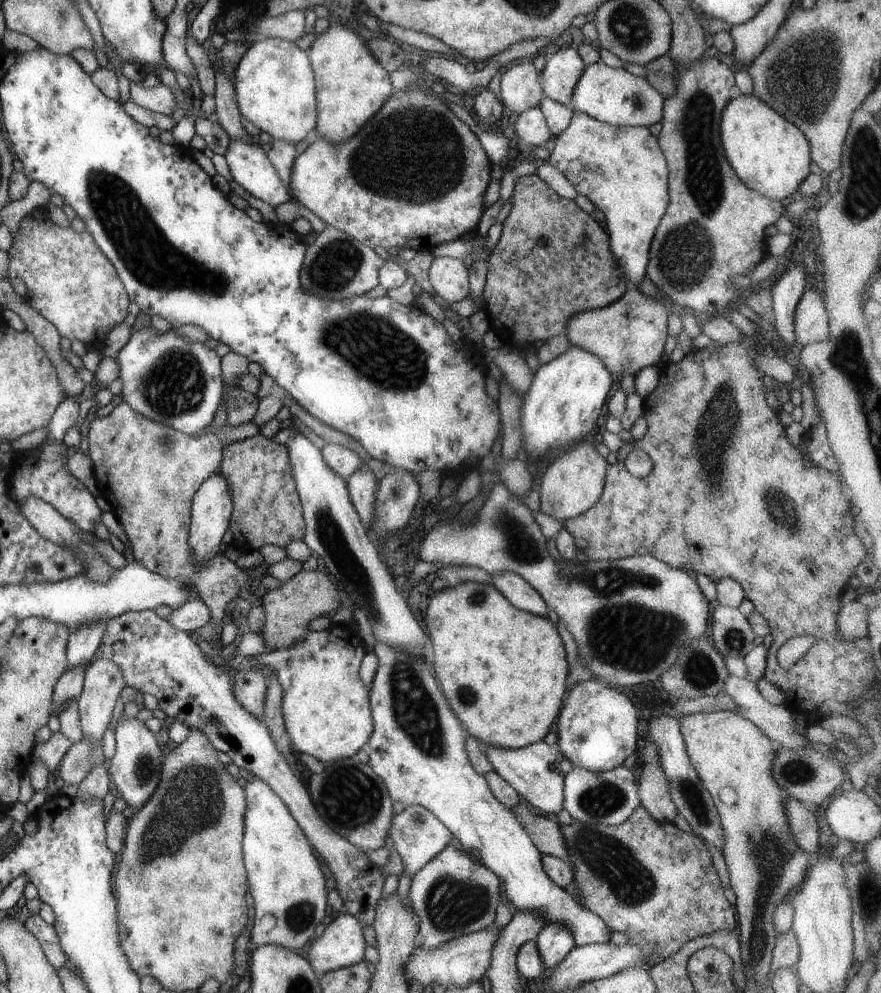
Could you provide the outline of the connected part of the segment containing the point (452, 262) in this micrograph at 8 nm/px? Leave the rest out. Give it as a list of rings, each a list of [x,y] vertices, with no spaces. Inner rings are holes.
[[[434,257],[429,268],[427,286],[445,306],[460,302],[470,290],[466,264],[454,257]]]

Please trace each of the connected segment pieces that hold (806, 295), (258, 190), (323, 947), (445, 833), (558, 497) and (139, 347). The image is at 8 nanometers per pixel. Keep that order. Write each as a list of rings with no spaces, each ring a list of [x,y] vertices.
[[[808,286],[796,305],[795,334],[803,346],[829,338],[829,316],[823,295],[816,287]]]
[[[229,138],[228,141],[224,158],[233,180],[252,196],[268,202],[274,208],[291,200],[290,190],[259,143],[251,143],[245,138]]]
[[[346,912],[335,915],[334,920],[325,926],[323,934],[313,942],[306,953],[306,958],[313,966],[318,977],[331,970],[339,969],[364,959],[364,950],[366,950],[367,944],[362,928],[363,926],[358,922],[358,919]]]
[[[410,805],[402,810],[402,812],[395,813],[393,816],[390,830],[390,836],[392,837],[393,844],[401,856],[403,862],[403,872],[399,876],[399,885],[397,888],[398,896],[405,902],[405,905],[414,913],[414,910],[411,908],[411,902],[409,899],[409,890],[413,881],[413,876],[418,872],[431,858],[436,856],[438,851],[441,851],[448,843],[450,843],[453,834],[448,830],[447,826],[444,826],[432,812],[427,808],[424,808],[420,805]]]
[[[586,440],[580,441],[554,456],[541,478],[540,512],[566,522],[587,511],[600,498],[608,467],[606,458],[598,453],[596,446]]]
[[[151,326],[135,331],[132,329],[128,342],[115,358],[122,382],[123,403],[128,403],[138,414],[177,431],[191,435],[202,430],[211,424],[219,402],[223,398],[221,358],[214,349],[201,342],[187,341],[186,338],[178,335],[174,328],[164,333],[160,333]]]

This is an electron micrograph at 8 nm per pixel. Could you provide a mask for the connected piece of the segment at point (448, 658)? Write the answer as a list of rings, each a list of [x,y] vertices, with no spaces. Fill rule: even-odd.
[[[461,582],[453,587],[444,587],[435,593],[428,604],[428,616],[426,616],[428,632],[429,652],[435,658],[434,670],[438,680],[442,680],[442,688],[448,699],[451,709],[461,720],[462,726],[470,735],[474,735],[482,744],[499,746],[502,749],[519,749],[529,744],[542,741],[548,734],[548,729],[556,716],[560,714],[563,705],[564,694],[568,690],[567,674],[569,673],[568,661],[566,661],[566,650],[557,628],[548,617],[538,616],[531,612],[516,608],[496,587],[479,582]]]

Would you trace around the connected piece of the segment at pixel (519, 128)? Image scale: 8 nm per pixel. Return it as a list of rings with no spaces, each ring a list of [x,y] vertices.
[[[539,106],[520,113],[513,125],[510,134],[513,136],[516,134],[515,138],[524,140],[533,149],[543,146],[553,137],[548,128],[546,117]]]

